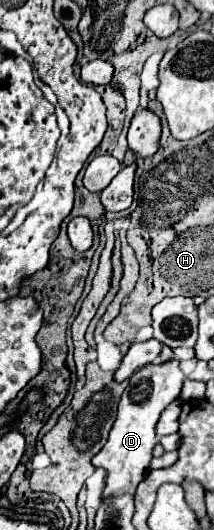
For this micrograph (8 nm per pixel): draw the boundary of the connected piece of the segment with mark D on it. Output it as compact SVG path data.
M176 358L162 364L146 364L130 376L128 388L120 398L116 420L108 434L108 440L104 448L92 458L92 464L96 468L104 468L108 474L106 488L104 488L106 498L120 496L124 492L130 492L130 494L136 492L136 486L140 484L140 480L144 480L146 470L150 470L152 448L156 444L154 426L162 410L174 400L181 399L182 384L184 384L184 372L180 370L180 362Z

